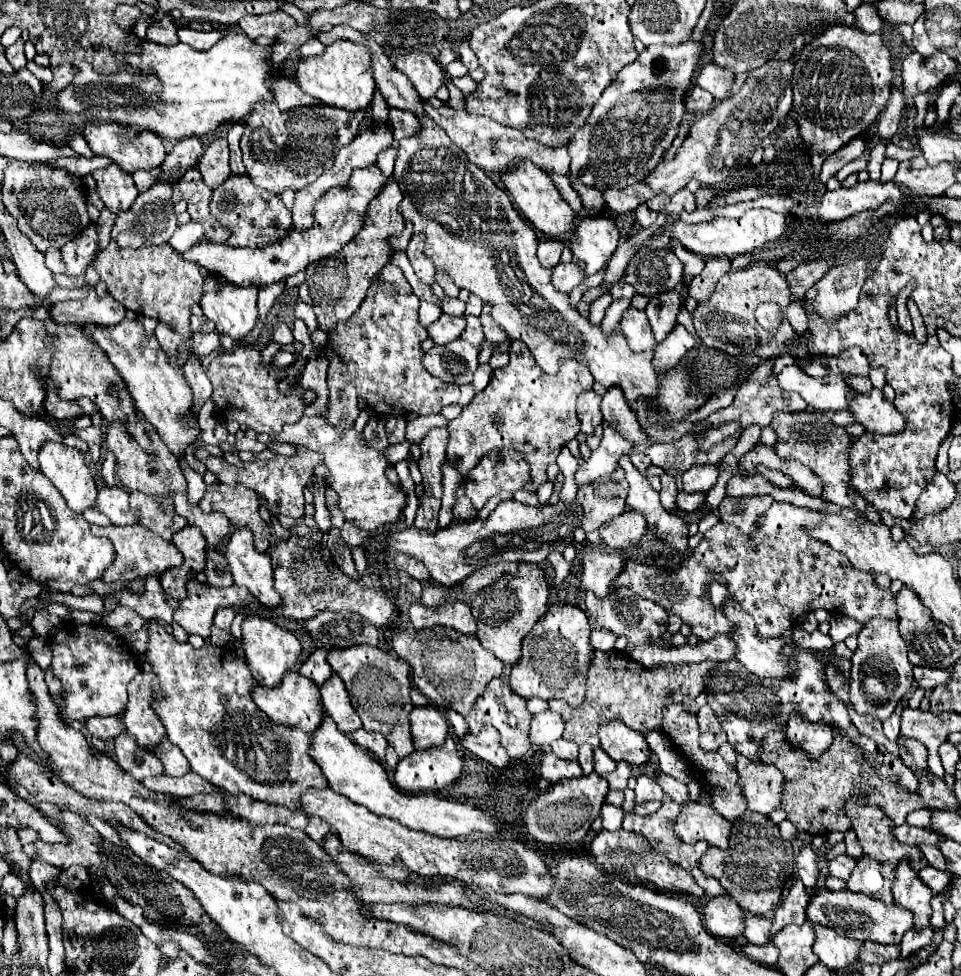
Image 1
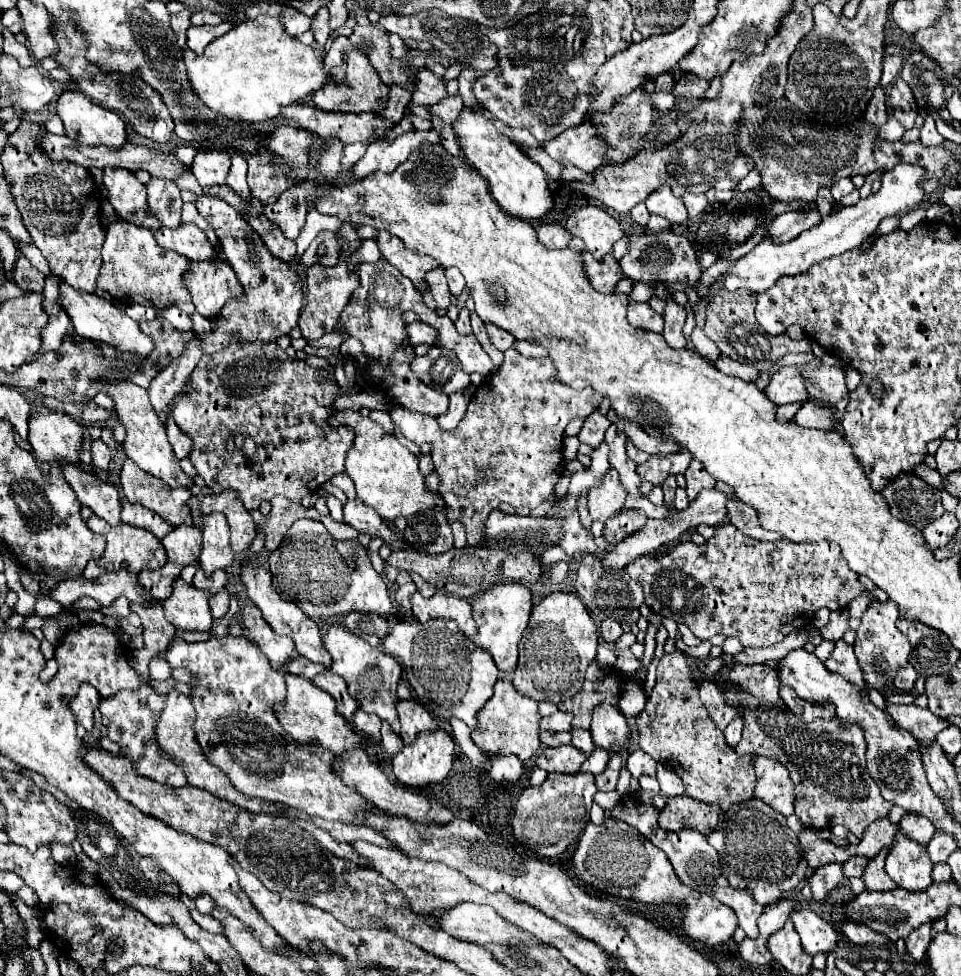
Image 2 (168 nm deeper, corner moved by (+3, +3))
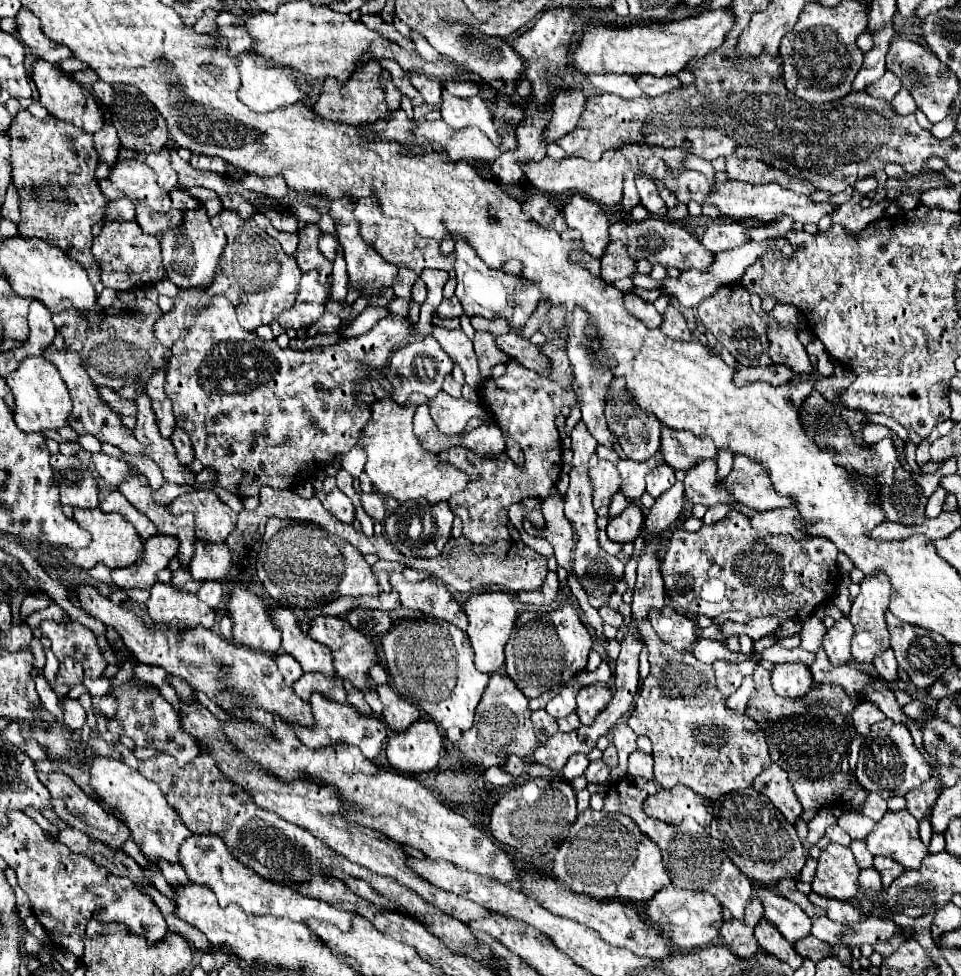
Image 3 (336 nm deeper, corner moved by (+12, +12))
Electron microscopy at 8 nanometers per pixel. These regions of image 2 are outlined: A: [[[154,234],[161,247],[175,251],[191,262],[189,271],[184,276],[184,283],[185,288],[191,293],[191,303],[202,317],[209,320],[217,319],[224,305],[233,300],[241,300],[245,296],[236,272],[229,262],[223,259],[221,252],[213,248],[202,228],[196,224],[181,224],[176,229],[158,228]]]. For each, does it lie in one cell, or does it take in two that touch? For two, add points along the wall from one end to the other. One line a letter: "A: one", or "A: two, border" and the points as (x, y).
A: two, border (221, 257), (201, 261), (193, 260), (191, 262)

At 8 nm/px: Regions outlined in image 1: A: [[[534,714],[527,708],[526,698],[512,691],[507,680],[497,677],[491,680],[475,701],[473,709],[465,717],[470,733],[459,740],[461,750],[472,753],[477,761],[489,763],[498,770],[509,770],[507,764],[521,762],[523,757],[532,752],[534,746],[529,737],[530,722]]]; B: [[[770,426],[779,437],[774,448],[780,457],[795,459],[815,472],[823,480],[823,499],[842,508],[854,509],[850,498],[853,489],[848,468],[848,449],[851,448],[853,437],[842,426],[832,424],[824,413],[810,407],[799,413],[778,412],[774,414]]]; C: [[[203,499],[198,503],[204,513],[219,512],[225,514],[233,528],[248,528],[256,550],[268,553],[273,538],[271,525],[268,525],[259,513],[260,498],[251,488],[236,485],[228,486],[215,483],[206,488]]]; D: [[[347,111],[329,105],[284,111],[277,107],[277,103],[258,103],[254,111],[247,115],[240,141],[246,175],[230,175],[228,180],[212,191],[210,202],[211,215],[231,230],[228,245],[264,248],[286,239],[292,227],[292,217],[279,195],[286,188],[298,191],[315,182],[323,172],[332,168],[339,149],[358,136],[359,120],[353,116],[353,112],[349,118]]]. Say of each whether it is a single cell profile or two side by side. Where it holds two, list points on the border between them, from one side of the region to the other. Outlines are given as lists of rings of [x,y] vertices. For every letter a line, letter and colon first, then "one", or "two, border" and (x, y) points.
A: two, border (470, 733), (476, 734), (486, 724), (489, 724), (496, 731), (499, 742), (513, 762)
B: one
C: one
D: two, border (246, 175), (259, 187), (278, 195)

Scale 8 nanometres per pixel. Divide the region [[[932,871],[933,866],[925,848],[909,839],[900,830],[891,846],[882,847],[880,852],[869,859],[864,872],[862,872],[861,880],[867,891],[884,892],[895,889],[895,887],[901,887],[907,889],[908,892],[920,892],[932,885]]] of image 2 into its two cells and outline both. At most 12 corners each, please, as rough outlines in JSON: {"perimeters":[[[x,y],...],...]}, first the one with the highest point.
{"perimeters":[[[901,830],[885,859],[896,887],[925,891],[933,866]],[[891,846],[869,859],[861,876],[865,890],[895,889],[885,871]]]}

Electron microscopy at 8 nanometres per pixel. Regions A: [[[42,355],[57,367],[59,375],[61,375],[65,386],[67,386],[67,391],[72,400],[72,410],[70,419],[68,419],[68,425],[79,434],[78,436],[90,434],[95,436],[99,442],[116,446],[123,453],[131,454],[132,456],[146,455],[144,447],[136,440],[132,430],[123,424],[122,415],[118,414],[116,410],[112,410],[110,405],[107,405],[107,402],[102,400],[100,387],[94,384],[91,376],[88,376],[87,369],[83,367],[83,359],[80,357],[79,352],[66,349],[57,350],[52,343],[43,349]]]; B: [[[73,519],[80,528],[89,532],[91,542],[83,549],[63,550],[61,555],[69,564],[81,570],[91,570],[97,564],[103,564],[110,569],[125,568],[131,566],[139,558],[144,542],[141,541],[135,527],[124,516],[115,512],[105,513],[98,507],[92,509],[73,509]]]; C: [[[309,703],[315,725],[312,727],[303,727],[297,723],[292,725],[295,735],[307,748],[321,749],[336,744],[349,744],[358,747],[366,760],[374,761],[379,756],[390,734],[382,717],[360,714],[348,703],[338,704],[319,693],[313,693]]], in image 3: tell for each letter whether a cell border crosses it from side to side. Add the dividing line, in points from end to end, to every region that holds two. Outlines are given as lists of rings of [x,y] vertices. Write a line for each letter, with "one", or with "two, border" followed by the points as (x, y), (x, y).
A: one
B: one
C: one

